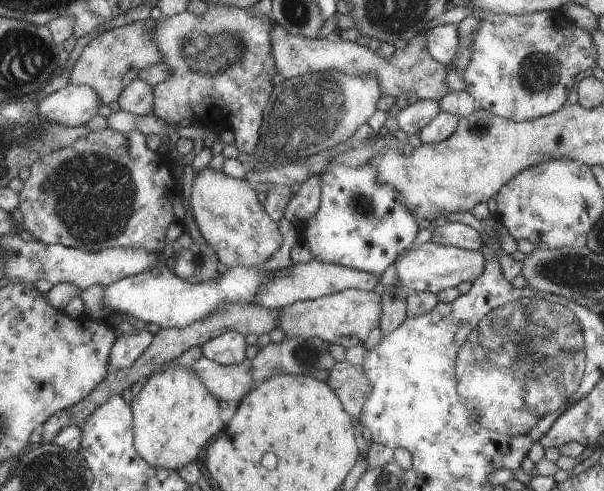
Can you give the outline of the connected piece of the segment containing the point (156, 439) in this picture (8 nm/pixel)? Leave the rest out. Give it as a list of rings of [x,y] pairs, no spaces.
[[[167,365],[142,381],[141,391],[131,402],[134,413],[134,449],[155,469],[177,471],[190,464],[203,445],[223,427],[219,403],[187,366]]]

